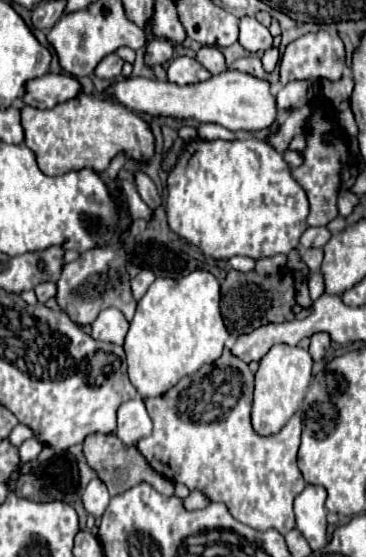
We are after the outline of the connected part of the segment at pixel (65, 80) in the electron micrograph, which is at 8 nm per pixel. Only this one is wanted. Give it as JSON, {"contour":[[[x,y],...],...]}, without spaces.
{"contour":[[[46,73],[38,79],[30,79],[24,85],[24,95],[20,97],[24,105],[50,109],[58,103],[64,103],[80,93],[80,83],[70,75]]]}

